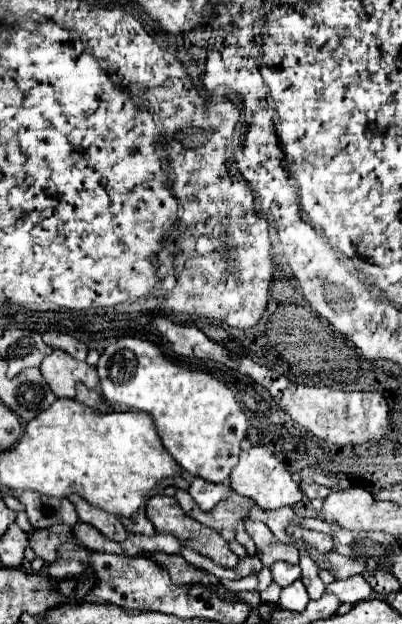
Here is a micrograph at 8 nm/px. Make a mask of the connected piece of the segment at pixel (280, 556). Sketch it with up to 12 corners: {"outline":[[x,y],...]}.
{"outline":[[246,519],[256,557],[298,565],[298,549],[282,543],[260,521]]}

